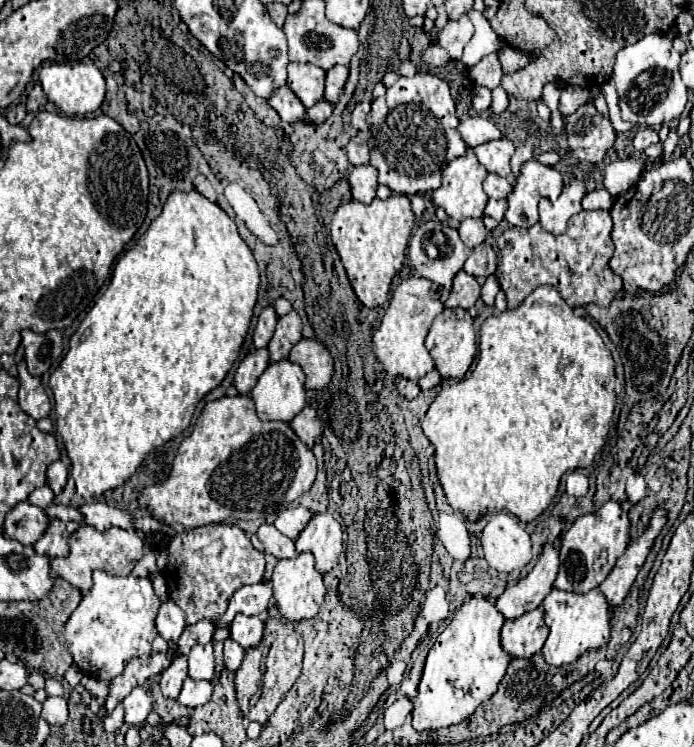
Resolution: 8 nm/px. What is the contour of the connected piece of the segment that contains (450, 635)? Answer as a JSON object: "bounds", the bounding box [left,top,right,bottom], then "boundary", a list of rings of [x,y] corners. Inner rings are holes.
{"bounds":[413,598,511,730],"boundary":[[[471,598],[455,610],[453,620],[437,636],[427,654],[419,694],[413,700],[415,730],[439,730],[459,724],[497,692],[497,686],[511,662],[511,656],[501,648],[499,632],[503,622],[505,616],[485,598]]]}

